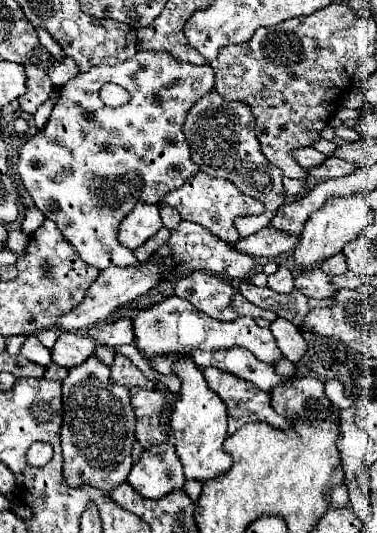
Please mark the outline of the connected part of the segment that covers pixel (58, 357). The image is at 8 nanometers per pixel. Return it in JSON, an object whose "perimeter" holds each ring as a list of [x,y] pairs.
{"perimeter":[[[62,332],[52,348],[52,360],[58,366],[72,368],[82,364],[96,348],[96,342],[88,336],[78,336],[72,332]]]}

